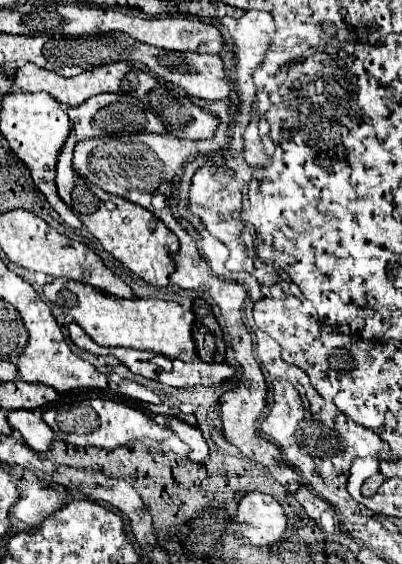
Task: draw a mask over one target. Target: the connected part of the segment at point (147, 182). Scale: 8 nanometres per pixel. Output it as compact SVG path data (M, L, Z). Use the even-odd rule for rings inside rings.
M230 99L222 101L200 101L198 107L212 111L212 115L218 117L218 129L212 139L208 141L188 141L178 139L174 135L156 135L156 133L134 133L128 137L100 137L78 143L78 155L74 161L74 171L90 183L98 185L100 189L124 197L132 203L142 205L148 211L154 211L152 197L160 189L162 183L170 183L170 179L178 173L178 167L182 167L194 153L214 153L226 147L228 143L228 125L232 123L232 107Z

